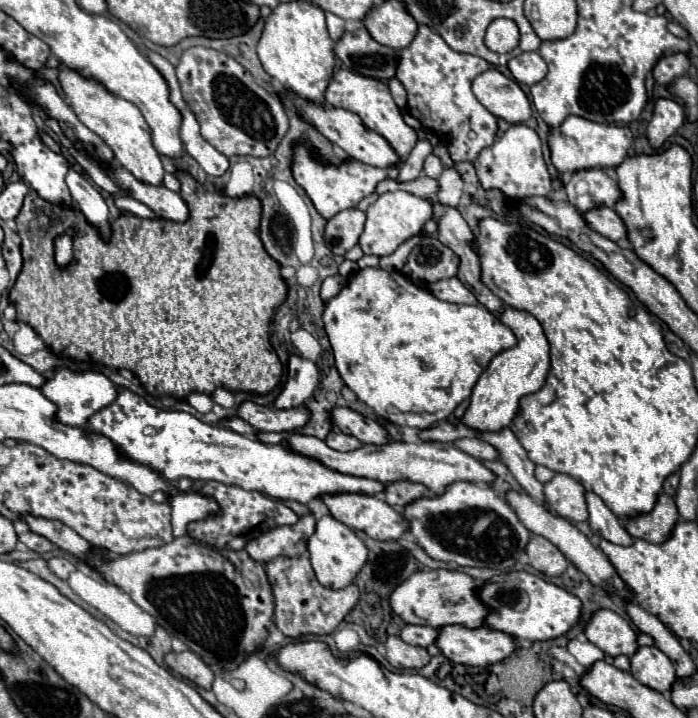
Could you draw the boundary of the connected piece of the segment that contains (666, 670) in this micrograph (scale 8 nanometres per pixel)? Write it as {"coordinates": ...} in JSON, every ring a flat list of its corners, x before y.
{"coordinates":[[641,646,631,656,631,674,651,690,667,692,675,684,673,662,655,646]]}

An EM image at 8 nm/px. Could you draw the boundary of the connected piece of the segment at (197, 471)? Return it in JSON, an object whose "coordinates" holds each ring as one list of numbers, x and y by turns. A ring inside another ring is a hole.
{"coordinates":[[119,388,119,396,111,406,91,416,87,430,105,434,115,442,121,454,161,472,173,482,179,478,203,482,217,480,223,484,241,486,243,490,257,490,275,500,297,500,301,504,321,500,325,494,355,492,375,496,385,490,385,484,377,480,341,474,329,466,323,466,323,462,297,454,282,444,265,444,229,428,205,424,193,414,159,410,125,388]]}

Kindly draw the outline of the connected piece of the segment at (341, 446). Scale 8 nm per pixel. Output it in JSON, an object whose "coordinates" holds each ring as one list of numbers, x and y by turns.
{"coordinates":[[333,430,327,438,325,438,325,444,333,450,339,450,339,452,351,452,351,450,357,450,359,446,363,446,363,442,359,442,355,436,351,434,343,434,341,430]]}

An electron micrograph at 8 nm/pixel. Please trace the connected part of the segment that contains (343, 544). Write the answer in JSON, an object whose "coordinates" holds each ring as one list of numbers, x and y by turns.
{"coordinates":[[325,514,321,520,317,520,315,532,309,538,307,546,309,546,309,556,311,556,311,564,317,580,329,588,345,588,347,584,351,584,355,574,367,562,367,546,351,528,335,520,331,514]]}

